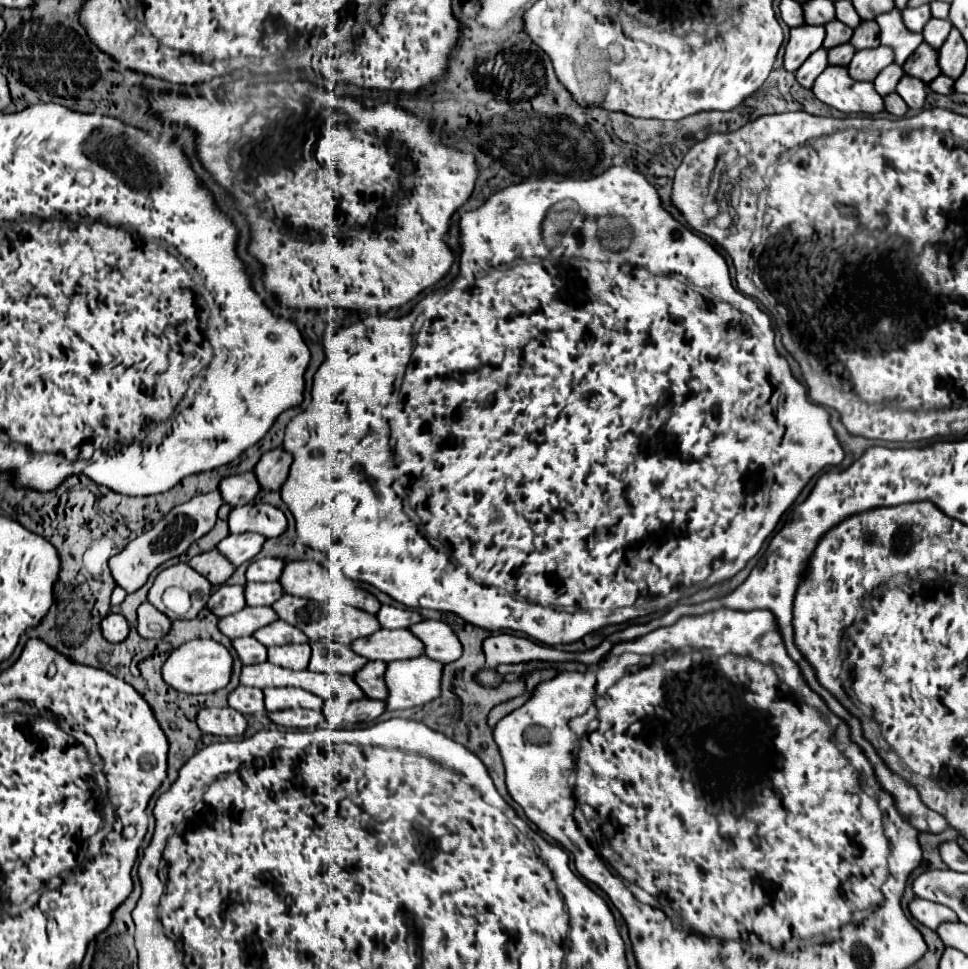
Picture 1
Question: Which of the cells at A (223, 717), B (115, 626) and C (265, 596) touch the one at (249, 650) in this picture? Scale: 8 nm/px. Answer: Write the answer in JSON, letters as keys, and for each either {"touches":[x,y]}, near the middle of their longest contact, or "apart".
{"A":"apart","B":"apart","C":"apart"}

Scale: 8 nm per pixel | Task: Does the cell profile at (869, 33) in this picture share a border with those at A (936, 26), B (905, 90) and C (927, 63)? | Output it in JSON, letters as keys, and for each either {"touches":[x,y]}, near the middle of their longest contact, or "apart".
{"A":"apart","B":"apart","C":"apart"}

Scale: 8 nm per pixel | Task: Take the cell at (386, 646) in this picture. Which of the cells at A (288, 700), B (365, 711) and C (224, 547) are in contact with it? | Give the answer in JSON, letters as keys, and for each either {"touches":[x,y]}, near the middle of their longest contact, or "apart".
{"A":"apart","B":"apart","C":"apart"}

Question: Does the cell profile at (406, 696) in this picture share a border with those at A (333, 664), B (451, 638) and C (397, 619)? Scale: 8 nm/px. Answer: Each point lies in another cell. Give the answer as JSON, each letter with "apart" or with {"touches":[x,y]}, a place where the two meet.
{"A":"apart","B":{"touches":[434,659]},"C":"apart"}

